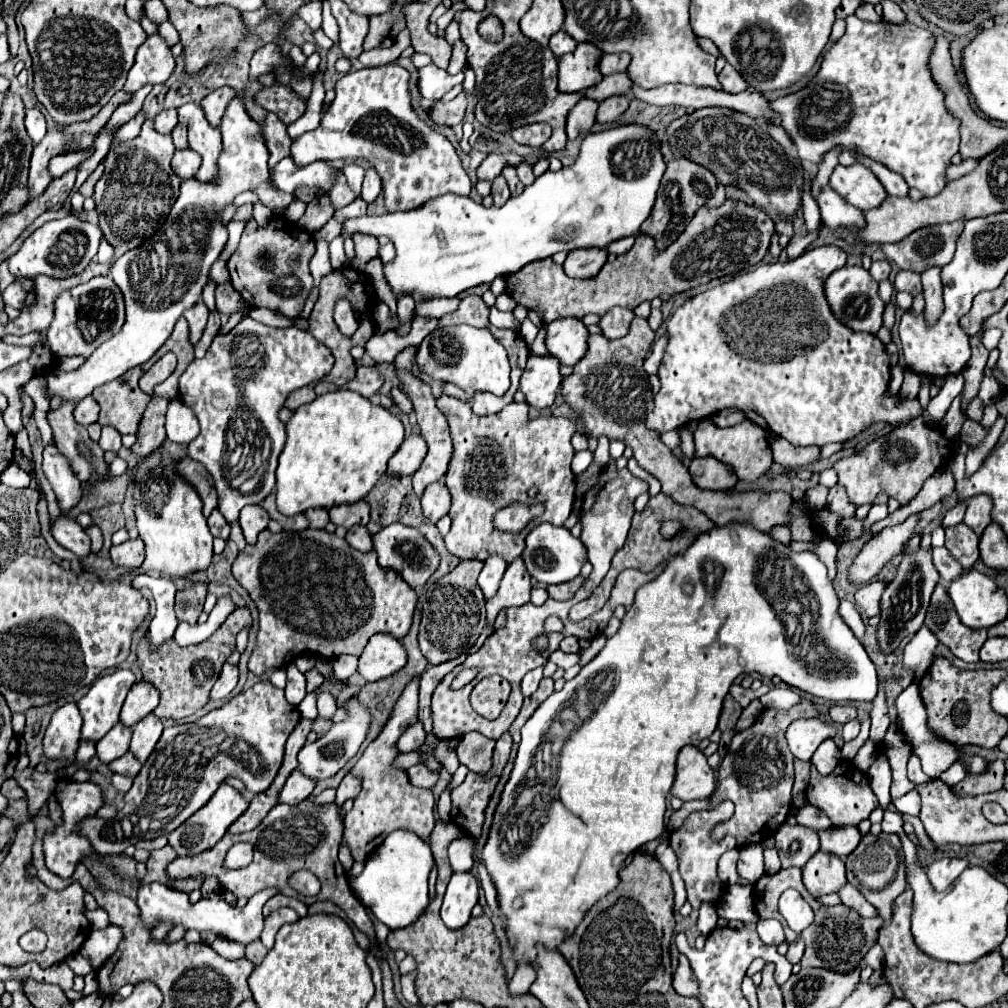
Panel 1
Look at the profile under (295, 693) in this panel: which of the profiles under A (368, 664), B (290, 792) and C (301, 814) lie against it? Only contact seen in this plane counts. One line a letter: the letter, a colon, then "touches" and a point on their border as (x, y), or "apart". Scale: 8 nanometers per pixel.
A: apart
B: apart
C: apart

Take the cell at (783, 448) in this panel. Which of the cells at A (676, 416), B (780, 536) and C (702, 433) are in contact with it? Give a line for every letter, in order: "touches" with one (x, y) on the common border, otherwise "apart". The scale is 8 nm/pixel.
A: touches (790, 442)
B: apart
C: touches (770, 447)

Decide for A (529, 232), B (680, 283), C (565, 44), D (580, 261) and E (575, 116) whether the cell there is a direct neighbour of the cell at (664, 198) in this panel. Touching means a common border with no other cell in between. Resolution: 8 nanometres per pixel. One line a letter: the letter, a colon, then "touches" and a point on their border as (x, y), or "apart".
A: touches (655, 199)
B: touches (676, 237)
C: apart
D: apart
E: apart

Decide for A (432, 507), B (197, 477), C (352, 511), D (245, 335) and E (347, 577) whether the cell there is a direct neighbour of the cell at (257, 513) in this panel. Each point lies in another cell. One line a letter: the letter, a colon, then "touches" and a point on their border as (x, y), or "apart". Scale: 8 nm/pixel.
A: apart
B: apart
C: apart
D: touches (245, 506)
E: touches (257, 537)

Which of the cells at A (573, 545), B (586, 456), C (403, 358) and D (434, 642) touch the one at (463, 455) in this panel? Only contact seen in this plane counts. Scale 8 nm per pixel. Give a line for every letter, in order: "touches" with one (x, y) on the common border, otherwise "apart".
A: touches (533, 528)
B: touches (571, 464)
C: touches (450, 435)
D: touches (473, 558)

